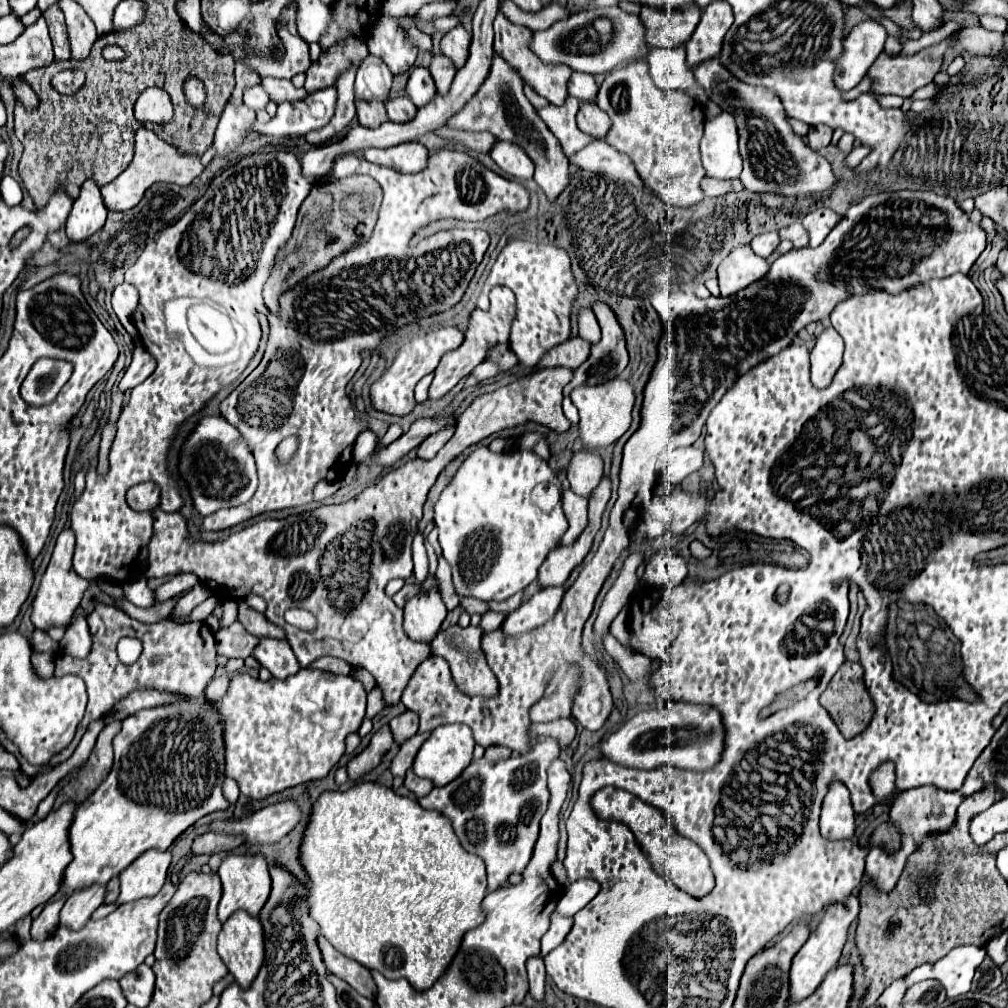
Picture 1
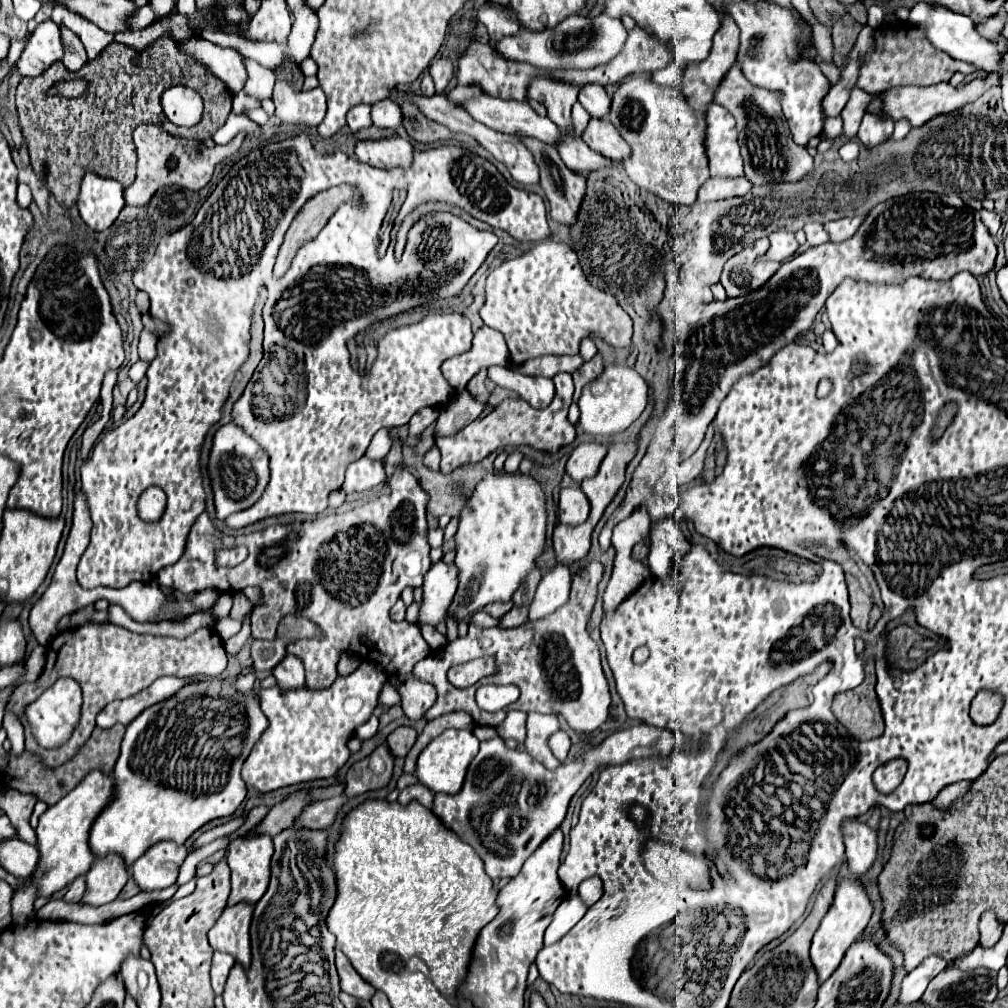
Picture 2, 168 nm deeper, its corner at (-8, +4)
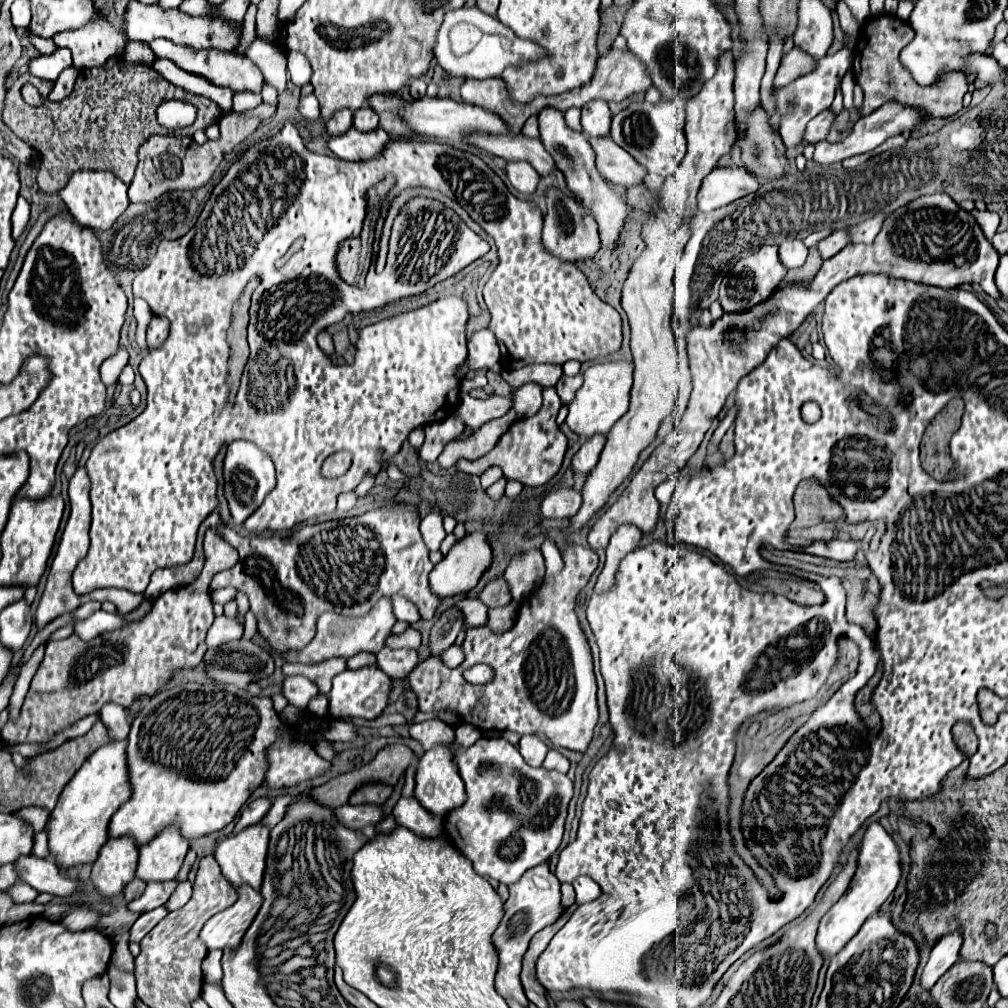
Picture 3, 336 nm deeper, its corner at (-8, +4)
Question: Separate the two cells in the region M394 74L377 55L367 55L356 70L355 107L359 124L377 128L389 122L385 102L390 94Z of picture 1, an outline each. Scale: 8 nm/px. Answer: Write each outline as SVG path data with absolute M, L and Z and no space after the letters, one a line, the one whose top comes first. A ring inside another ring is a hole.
M367 55L356 70L355 102L377 100L386 102L394 74L377 55Z
M377 100L361 101L355 104L359 124L366 128L377 128L389 122L385 102Z

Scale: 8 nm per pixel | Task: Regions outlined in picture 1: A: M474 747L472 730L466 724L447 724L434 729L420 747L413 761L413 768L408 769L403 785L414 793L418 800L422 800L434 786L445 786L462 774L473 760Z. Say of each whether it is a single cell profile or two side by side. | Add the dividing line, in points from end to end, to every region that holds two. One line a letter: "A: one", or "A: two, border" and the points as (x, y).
A: two, border (413, 767), (413, 771), (416, 774), (428, 778), (434, 785)

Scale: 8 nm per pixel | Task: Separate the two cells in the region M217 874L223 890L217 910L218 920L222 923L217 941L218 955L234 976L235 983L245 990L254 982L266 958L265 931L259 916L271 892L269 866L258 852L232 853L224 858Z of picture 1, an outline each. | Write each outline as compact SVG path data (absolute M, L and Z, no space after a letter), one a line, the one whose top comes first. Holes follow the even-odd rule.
M258 852L253 854L232 853L224 858L217 874L221 879L222 898L220 899L217 917L223 924L236 911L246 911L253 917L260 916L271 892L271 875L266 858Z
M236 911L222 924L217 941L218 955L235 979L238 986L247 989L263 967L266 958L265 931L259 916L253 917L246 911Z

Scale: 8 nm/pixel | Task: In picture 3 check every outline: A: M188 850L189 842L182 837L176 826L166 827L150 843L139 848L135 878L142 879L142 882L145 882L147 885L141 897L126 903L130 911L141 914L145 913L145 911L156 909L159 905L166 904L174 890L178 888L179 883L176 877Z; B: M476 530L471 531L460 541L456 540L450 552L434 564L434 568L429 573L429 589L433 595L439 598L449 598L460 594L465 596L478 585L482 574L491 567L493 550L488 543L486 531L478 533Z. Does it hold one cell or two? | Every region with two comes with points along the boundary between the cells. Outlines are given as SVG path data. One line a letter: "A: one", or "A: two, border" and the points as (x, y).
A: two, border (175, 878), (167, 881), (151, 881), (147, 884)
B: one

